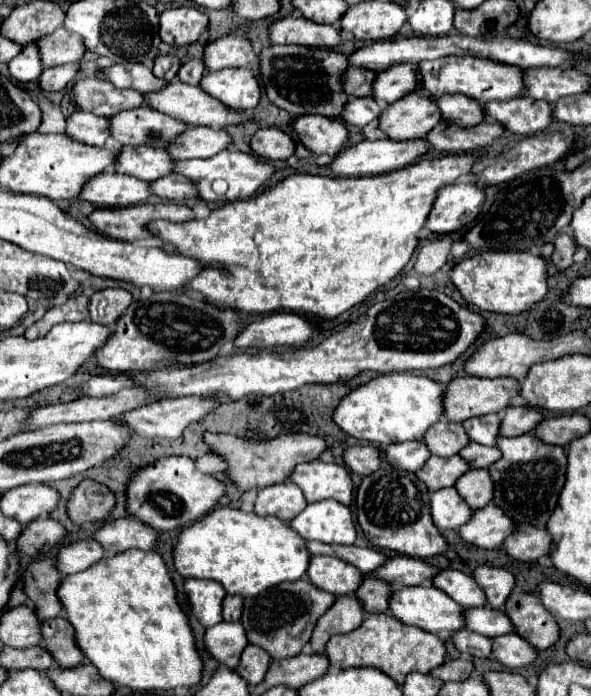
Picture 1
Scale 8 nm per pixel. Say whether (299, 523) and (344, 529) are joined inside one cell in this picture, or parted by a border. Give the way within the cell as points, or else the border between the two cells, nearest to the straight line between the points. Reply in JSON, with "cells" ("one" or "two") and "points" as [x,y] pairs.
{"cells":"one","points":[[305,514]]}

